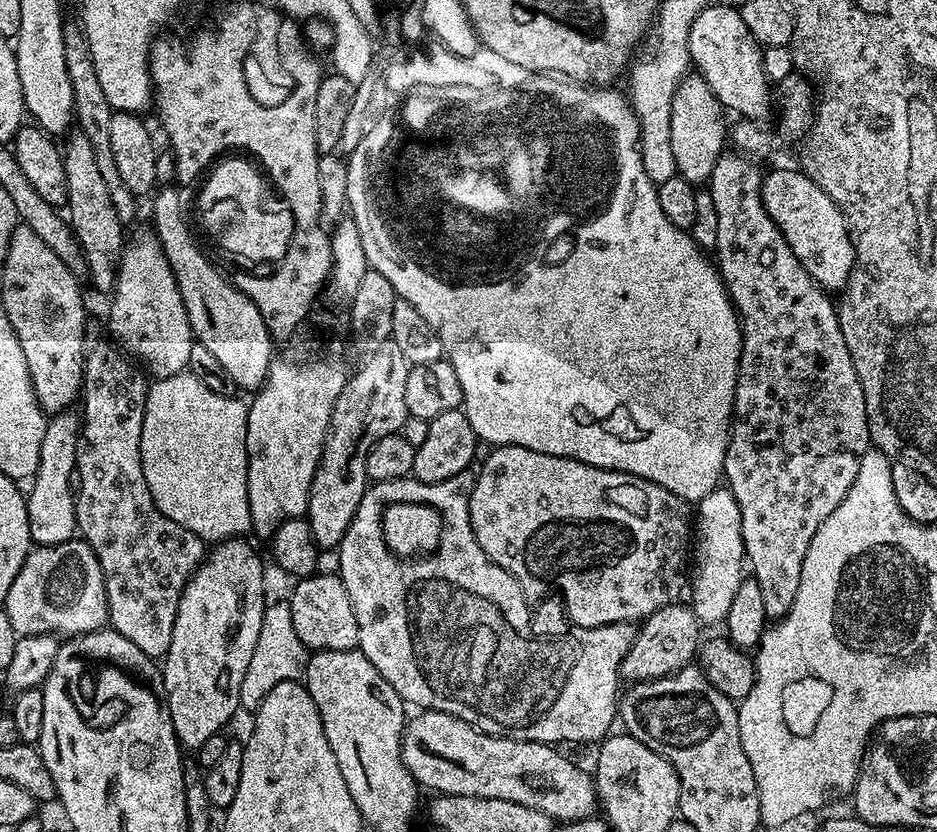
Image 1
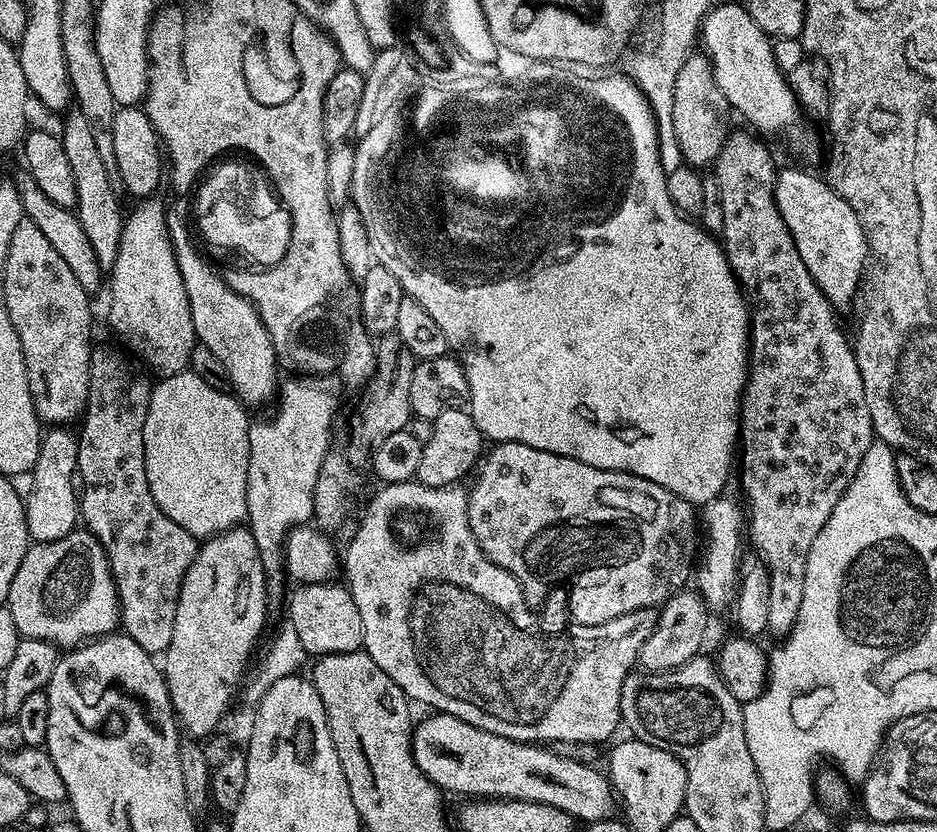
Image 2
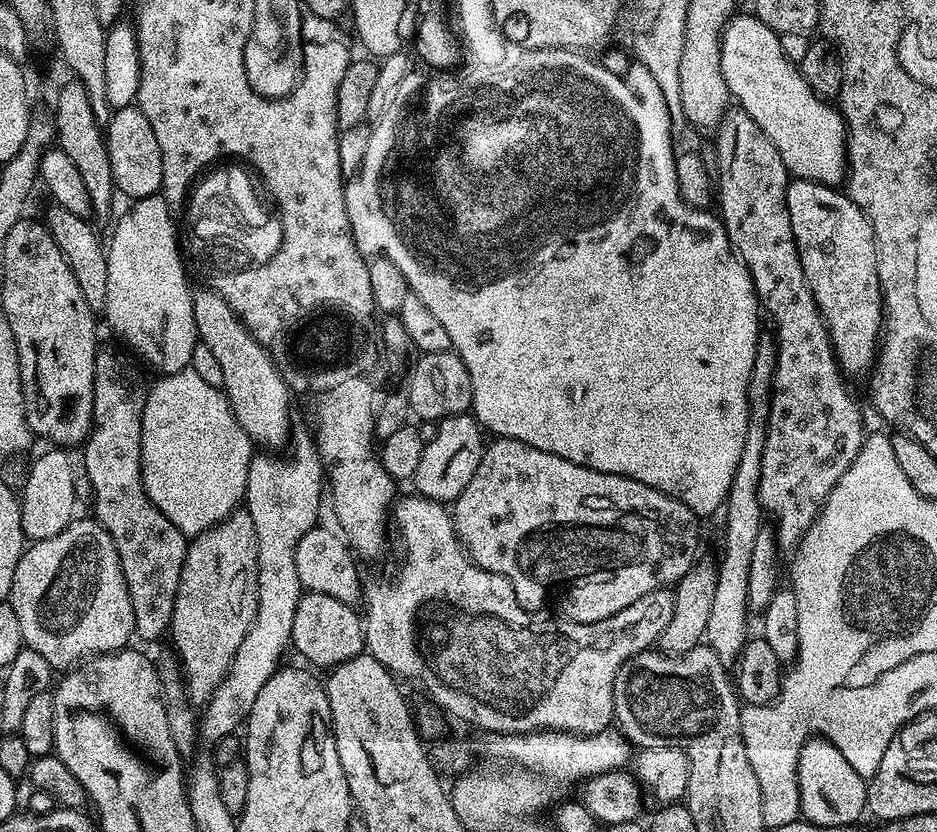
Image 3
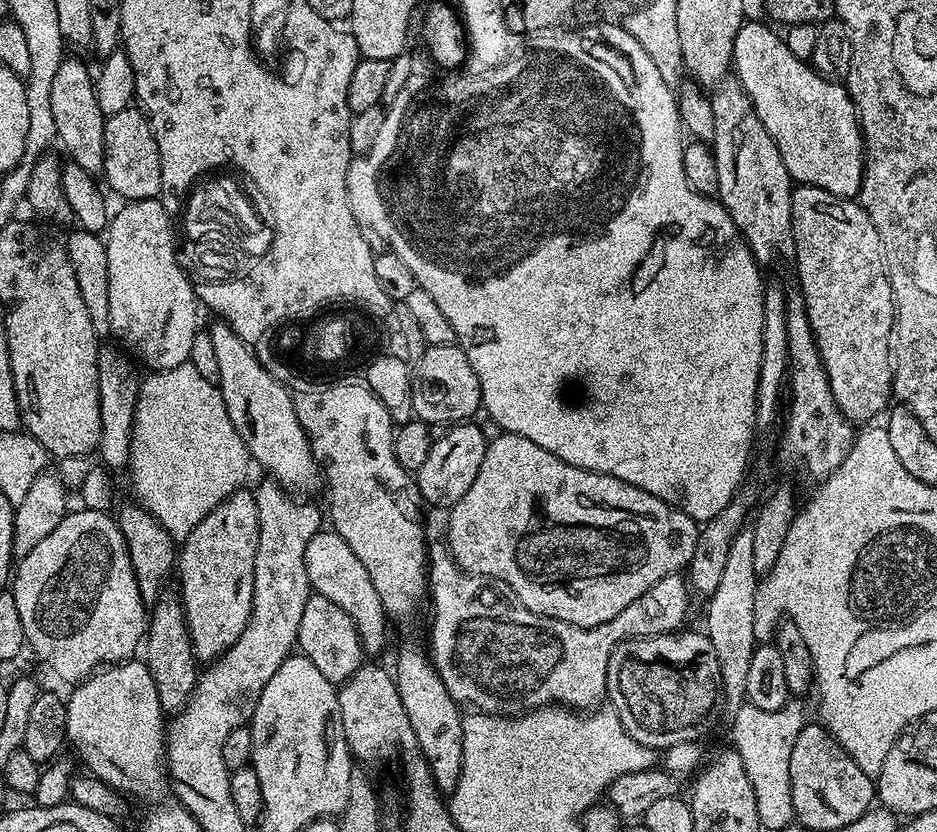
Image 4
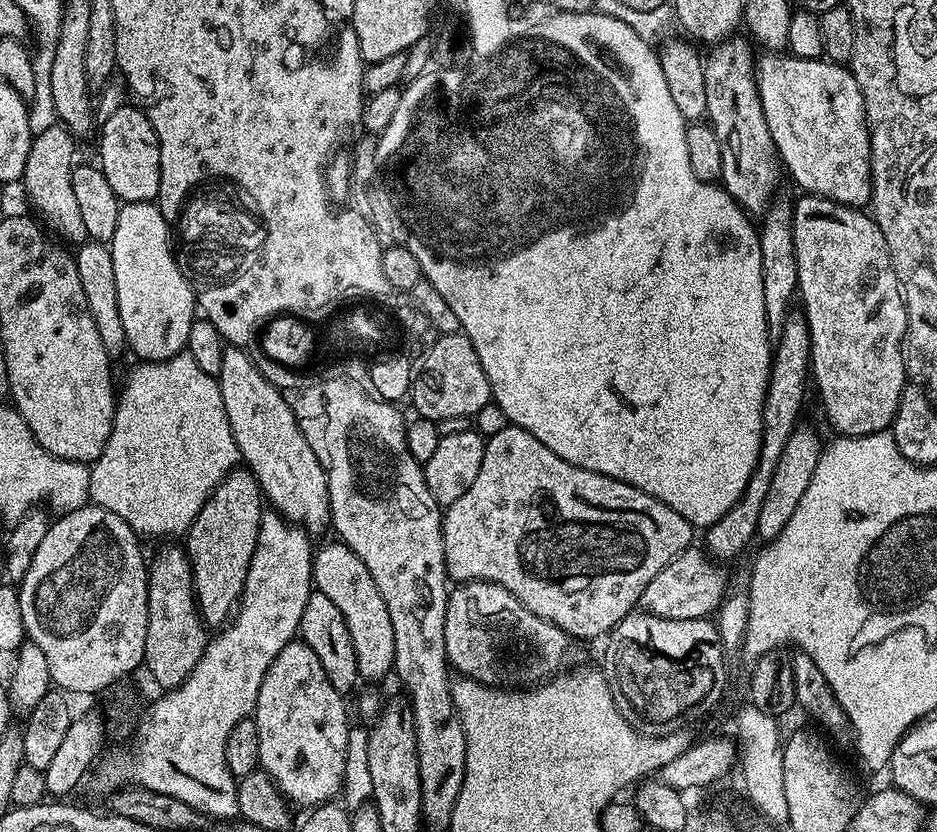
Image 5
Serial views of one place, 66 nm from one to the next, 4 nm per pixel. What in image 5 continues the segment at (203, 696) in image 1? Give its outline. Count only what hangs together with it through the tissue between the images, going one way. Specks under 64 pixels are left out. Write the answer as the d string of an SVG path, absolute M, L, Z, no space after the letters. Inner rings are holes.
M237 466L210 494L208 501L198 510L198 518L186 533L188 561L192 563L192 577L196 591L196 606L205 625L223 626L235 613L246 586L250 558L260 533L260 518L266 511L260 483L247 467Z

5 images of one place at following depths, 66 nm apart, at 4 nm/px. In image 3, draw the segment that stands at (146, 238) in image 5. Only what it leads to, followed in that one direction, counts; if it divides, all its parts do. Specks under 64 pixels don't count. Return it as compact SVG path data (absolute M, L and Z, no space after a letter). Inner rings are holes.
M157 194L147 196L146 199L137 200L131 203L130 207L117 222L111 238L108 238L106 246L107 256L107 302L105 304L104 318L107 318L109 326L115 334L122 340L120 341L135 357L138 357L146 366L147 364L156 368L157 373L168 375L170 373L183 372L185 368L191 365L193 348L198 343L196 335L196 323L193 314L193 291L188 286L188 278L182 264L182 258L176 242L176 230L172 220L174 220L169 207L166 206L164 197Z

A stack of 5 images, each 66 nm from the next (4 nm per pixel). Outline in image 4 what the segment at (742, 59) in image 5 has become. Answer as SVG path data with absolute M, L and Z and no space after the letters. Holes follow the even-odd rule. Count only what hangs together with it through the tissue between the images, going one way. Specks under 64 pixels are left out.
M725 78L716 85L710 96L714 114L714 138L710 143L718 166L718 199L730 214L734 226L744 236L744 241L756 259L756 263L767 266L779 256L793 255L792 246L792 190L794 181L778 154L778 146L772 135L762 126L762 118L754 110L743 86L735 78Z

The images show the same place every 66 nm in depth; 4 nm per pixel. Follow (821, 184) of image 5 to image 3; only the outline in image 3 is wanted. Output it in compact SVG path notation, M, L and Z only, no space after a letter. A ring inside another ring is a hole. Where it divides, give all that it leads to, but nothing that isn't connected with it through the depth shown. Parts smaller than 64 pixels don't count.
M754 14L740 15L733 15L720 35L722 74L735 103L746 114L750 114L750 118L754 118L754 122L758 122L760 129L768 135L770 142L774 142L778 154L782 154L782 162L789 177L829 186L843 185L848 167L848 129L839 107L812 91L799 67L792 64L790 58L786 58L780 45L779 32L770 30L770 26L766 26L766 22L762 22Z

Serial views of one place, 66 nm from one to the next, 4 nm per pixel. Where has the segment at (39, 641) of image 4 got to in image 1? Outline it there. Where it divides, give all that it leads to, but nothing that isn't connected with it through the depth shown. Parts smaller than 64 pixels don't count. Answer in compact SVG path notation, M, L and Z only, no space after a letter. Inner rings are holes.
M82 538L33 547L22 562L22 570L18 570L14 582L10 582L10 594L6 594L2 601L2 610L14 625L17 637L55 634L60 638L71 638L87 632L101 631L108 624L108 599L102 566L98 566L94 550Z

